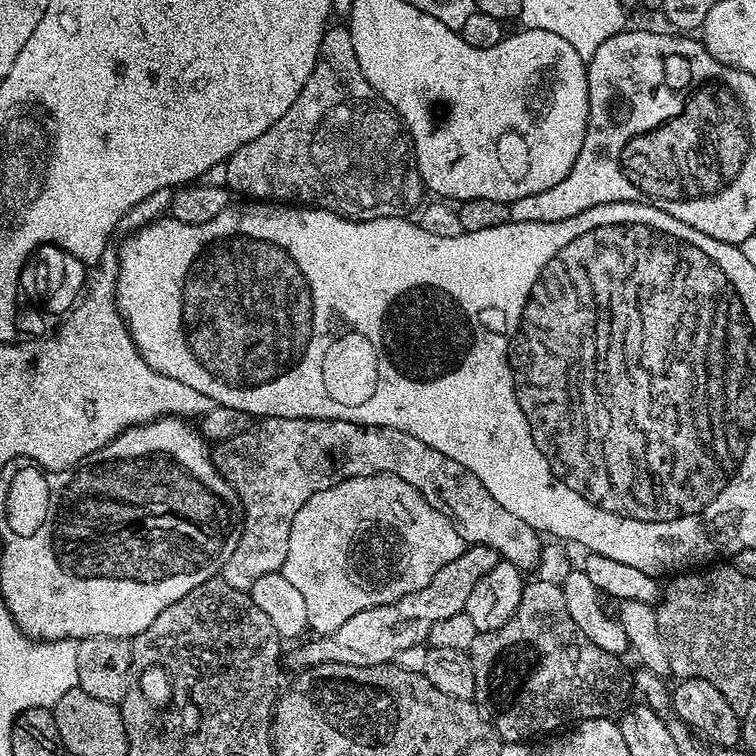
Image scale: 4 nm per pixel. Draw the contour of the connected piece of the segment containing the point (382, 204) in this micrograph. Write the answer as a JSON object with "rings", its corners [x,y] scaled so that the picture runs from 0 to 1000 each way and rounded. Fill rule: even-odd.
{"rings":[[[438,33],[429,42],[418,87],[409,95],[405,114],[397,116],[384,146],[378,146],[352,177],[306,202],[299,216],[300,247],[319,254],[323,258],[319,261],[339,267],[396,266],[402,272],[446,280],[459,291],[538,287],[544,282],[540,279],[557,269],[556,258],[563,254],[550,224],[542,181],[522,146],[484,108],[479,87],[474,87],[474,71],[468,71],[468,56],[454,33]]]}

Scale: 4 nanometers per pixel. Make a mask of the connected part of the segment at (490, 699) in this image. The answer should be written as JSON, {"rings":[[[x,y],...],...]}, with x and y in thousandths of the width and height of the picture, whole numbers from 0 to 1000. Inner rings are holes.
{"rings":[[[700,766],[675,823],[659,828],[659,833],[631,836],[622,866],[630,903],[628,930],[667,981],[698,981],[716,971],[730,971],[780,950],[815,950],[833,931],[833,889],[831,894],[824,872],[796,860],[796,854],[786,854],[786,849],[765,833],[759,817],[749,812],[745,776],[733,770]]]}

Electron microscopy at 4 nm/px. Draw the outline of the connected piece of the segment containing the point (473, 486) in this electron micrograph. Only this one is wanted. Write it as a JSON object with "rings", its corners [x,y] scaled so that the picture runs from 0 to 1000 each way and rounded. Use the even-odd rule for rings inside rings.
{"rings":[[[352,550],[320,574],[290,583],[279,599],[287,622],[307,639],[323,672],[317,716],[310,722],[310,733],[304,733],[294,758],[294,766],[304,770],[310,780],[328,783],[341,765],[372,755],[378,743],[378,726],[384,722],[389,680],[394,680],[421,648],[437,648],[437,643],[447,638],[475,630],[512,627],[542,638],[574,675],[598,687],[598,698],[606,701],[615,721],[648,722],[663,741],[675,743],[681,751],[708,753],[717,739],[716,705],[690,690],[690,685],[675,680],[675,675],[659,669],[648,648],[643,648],[627,627],[614,624],[611,630],[610,620],[593,608],[590,601],[552,590],[533,575],[516,575],[511,563]],[[607,630],[614,634],[614,640],[608,640]]]}

